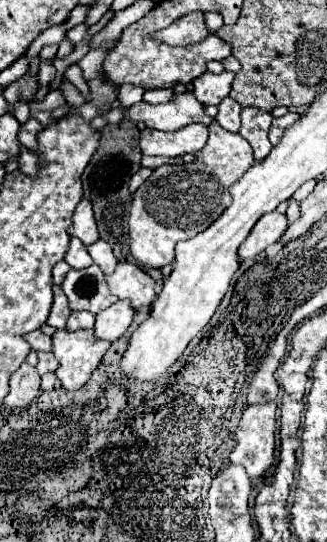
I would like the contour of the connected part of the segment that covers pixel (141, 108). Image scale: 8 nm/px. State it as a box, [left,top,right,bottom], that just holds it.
[125,91,211,131]

